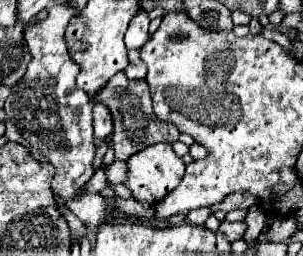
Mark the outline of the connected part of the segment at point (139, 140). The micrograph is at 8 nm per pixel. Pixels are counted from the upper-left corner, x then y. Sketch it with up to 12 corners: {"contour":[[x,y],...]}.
{"contour":[[124,73],[94,97],[114,117],[116,159],[180,131],[154,115],[146,81]]}

